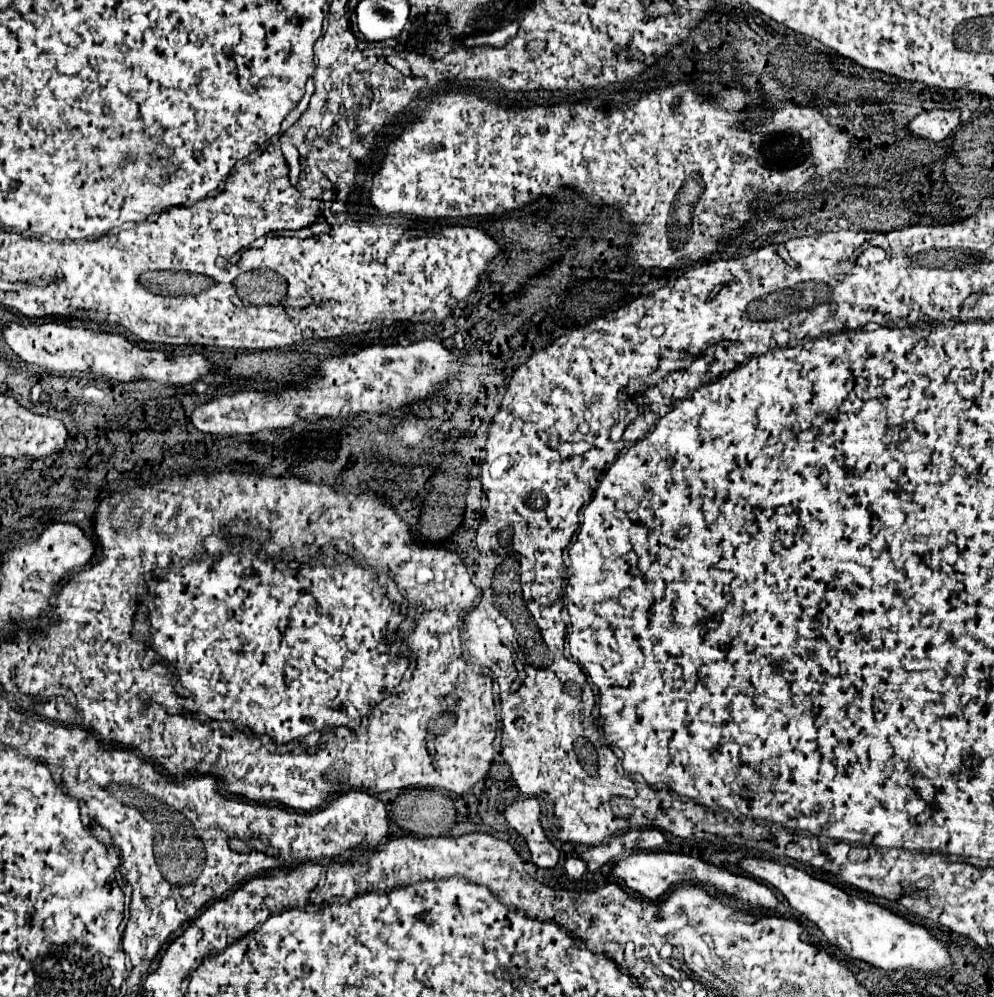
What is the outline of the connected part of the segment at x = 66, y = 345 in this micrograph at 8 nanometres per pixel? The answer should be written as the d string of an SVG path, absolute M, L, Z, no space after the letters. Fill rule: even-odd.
M44 322L40 326L22 326L8 324L4 326L6 344L28 364L38 364L48 370L58 372L78 372L78 374L94 374L106 376L112 380L156 380L162 384L186 386L198 380L200 376L214 370L214 366L198 353L188 356L177 356L168 360L165 353L159 349L148 350L136 344L130 344L120 334L108 333L100 329L70 328L62 323ZM72 354L72 356L66 356Z

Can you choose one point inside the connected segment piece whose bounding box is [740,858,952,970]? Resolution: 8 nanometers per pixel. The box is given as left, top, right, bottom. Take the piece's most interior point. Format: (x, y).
(863, 930)

